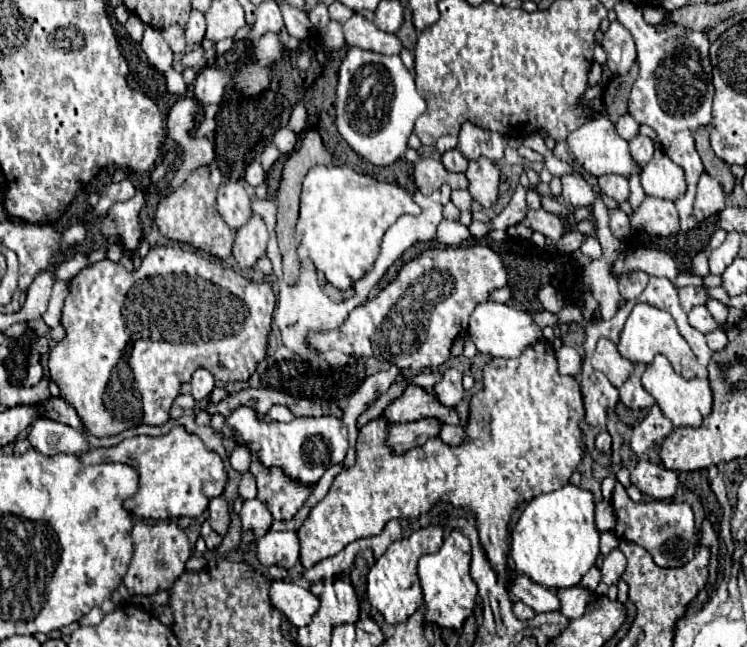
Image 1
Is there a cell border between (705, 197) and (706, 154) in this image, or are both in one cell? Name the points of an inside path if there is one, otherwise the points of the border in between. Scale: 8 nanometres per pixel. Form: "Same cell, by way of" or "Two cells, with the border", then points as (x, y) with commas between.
Two cells, with the border (705, 171), (708, 174), (710, 174), (710, 176), (716, 178), (718, 182), (720, 182), (723, 191), (726, 195)

